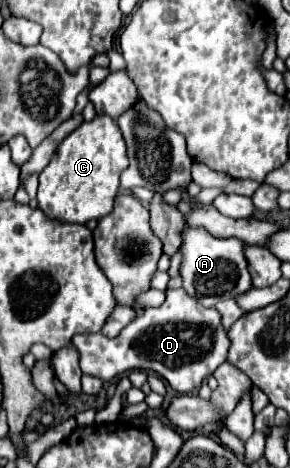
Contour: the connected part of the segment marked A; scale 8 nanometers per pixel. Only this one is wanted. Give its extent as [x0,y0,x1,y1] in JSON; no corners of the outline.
[182,228,252,306]

